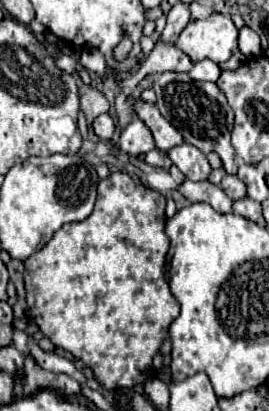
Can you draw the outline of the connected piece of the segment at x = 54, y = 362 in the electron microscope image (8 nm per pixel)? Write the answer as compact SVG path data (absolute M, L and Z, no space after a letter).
M30 342L30 354L36 358L36 362L44 368L44 370L50 370L50 372L62 372L62 374L68 374L70 378L74 378L76 382L80 382L82 386L86 384L86 376L72 364L68 362L66 358L58 356L58 354L52 354L52 352L44 352L36 342Z

